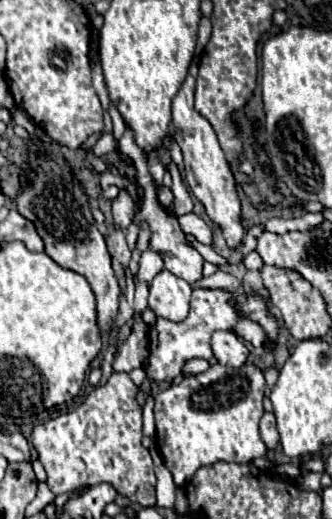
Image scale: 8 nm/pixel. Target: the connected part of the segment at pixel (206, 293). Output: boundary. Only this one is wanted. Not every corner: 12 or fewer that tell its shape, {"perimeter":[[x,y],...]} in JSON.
{"perimeter":[[194,289],[184,321],[148,329],[148,379],[212,359],[214,331],[242,319],[226,289]]}

